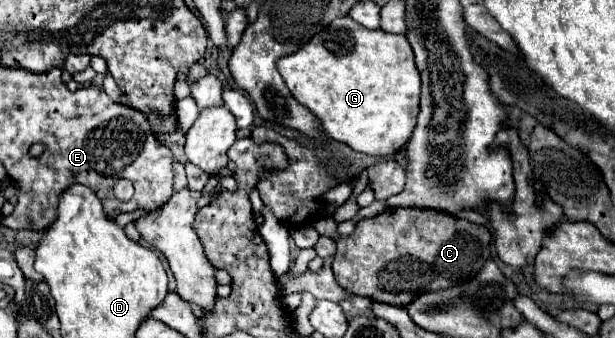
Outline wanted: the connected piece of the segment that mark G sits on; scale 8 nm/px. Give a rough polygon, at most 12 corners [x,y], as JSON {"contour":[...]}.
{"contour":[[338,17],[278,61],[324,133],[384,157],[412,137],[404,35]]}

